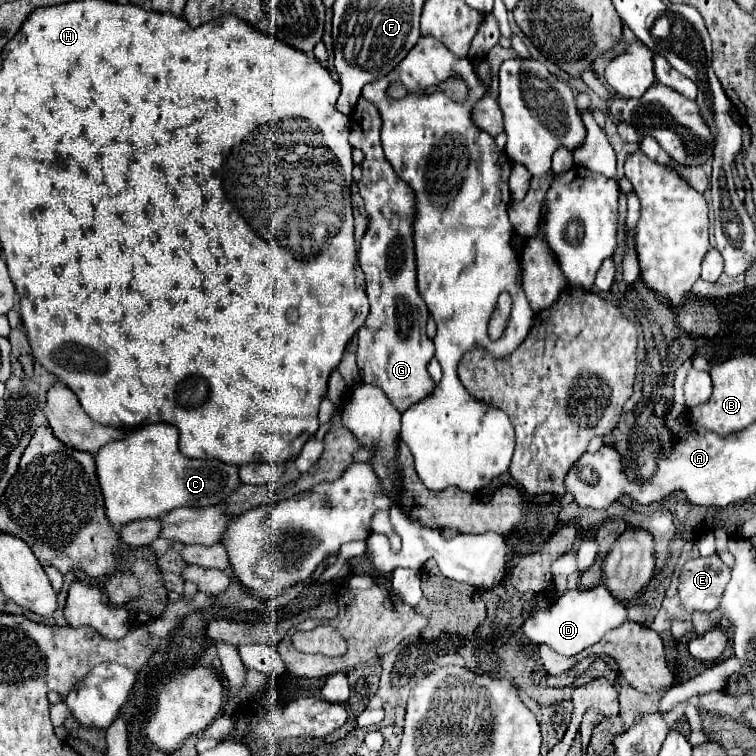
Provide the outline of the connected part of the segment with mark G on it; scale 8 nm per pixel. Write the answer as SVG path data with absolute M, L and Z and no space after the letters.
M361 96L351 112L349 142L365 156L359 192L369 214L369 228L361 240L359 264L365 274L371 312L357 332L357 366L363 382L381 388L391 404L399 412L405 412L409 406L423 400L435 386L427 374L427 364L433 358L435 348L425 334L429 310L417 288L415 244L411 232L411 220L415 220L415 196L411 196L411 188L407 188L407 184L395 176L391 164L387 164L381 150L379 130L381 116L377 108Z

